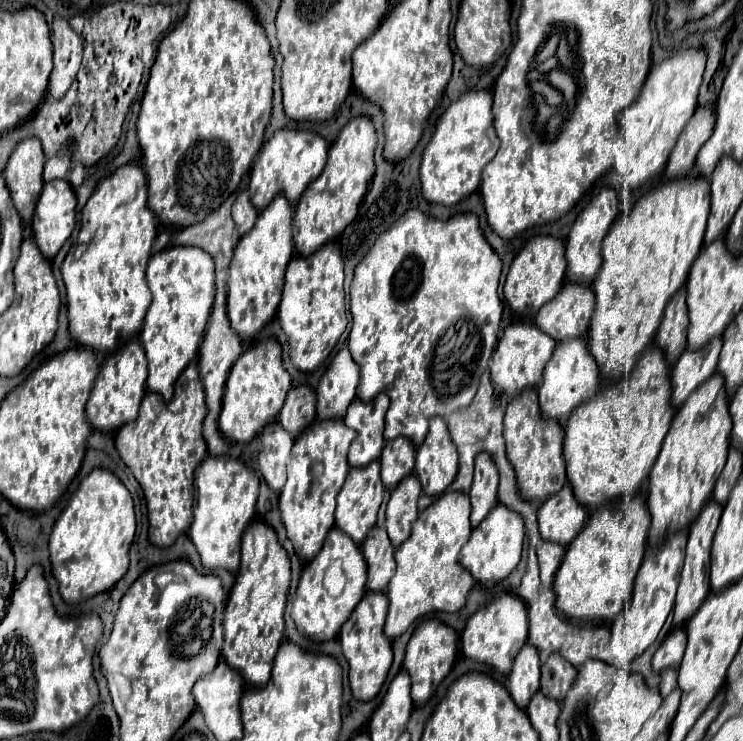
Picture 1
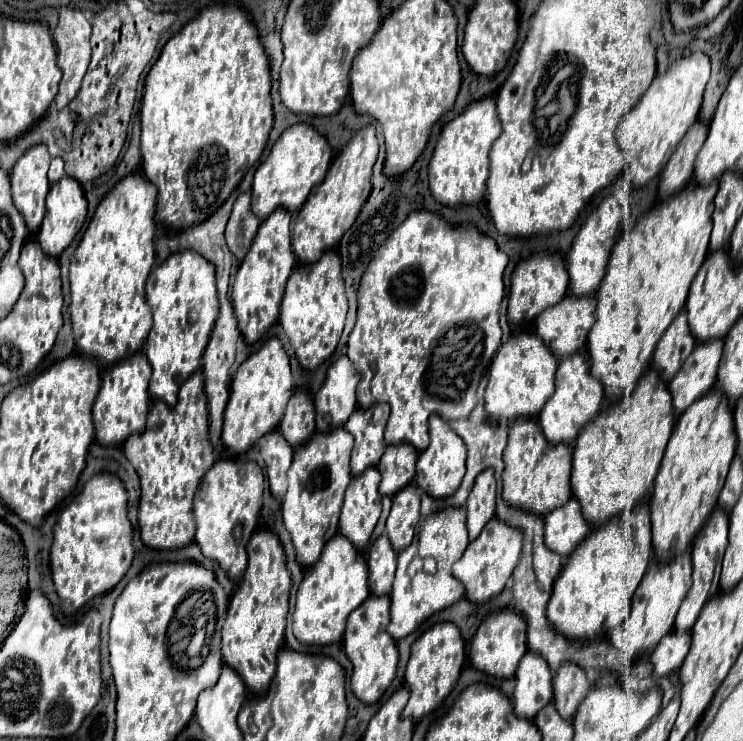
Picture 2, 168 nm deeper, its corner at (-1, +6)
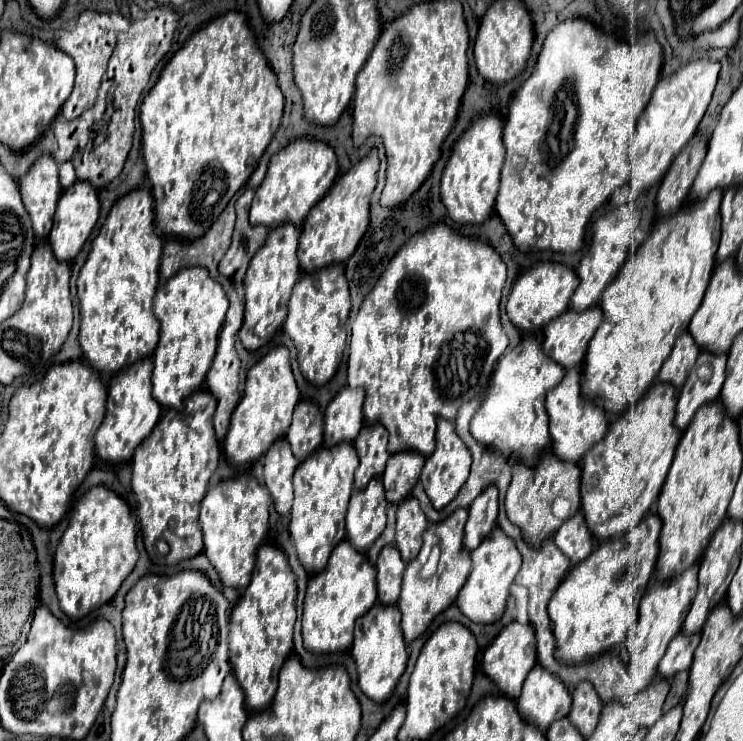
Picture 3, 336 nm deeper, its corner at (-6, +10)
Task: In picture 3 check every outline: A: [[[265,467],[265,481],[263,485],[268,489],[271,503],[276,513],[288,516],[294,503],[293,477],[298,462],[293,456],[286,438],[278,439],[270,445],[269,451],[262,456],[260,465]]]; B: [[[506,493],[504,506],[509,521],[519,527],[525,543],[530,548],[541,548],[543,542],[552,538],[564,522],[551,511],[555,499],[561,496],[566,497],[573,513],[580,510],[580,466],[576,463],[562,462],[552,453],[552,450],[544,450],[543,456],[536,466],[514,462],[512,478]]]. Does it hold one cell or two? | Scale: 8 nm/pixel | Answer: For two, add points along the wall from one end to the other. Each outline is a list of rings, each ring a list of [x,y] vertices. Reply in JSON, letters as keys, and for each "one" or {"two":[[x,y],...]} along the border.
{"A":"one","B":"one"}

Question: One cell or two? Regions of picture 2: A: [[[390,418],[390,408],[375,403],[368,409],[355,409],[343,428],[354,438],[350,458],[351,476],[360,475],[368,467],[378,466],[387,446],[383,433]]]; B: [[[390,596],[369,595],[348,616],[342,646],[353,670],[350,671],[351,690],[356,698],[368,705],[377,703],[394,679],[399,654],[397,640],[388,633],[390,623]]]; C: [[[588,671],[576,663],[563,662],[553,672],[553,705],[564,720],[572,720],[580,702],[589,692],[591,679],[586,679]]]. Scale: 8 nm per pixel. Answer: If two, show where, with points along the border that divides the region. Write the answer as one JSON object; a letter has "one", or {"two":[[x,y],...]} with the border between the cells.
{"A":"one","B":"one","C":"one"}

